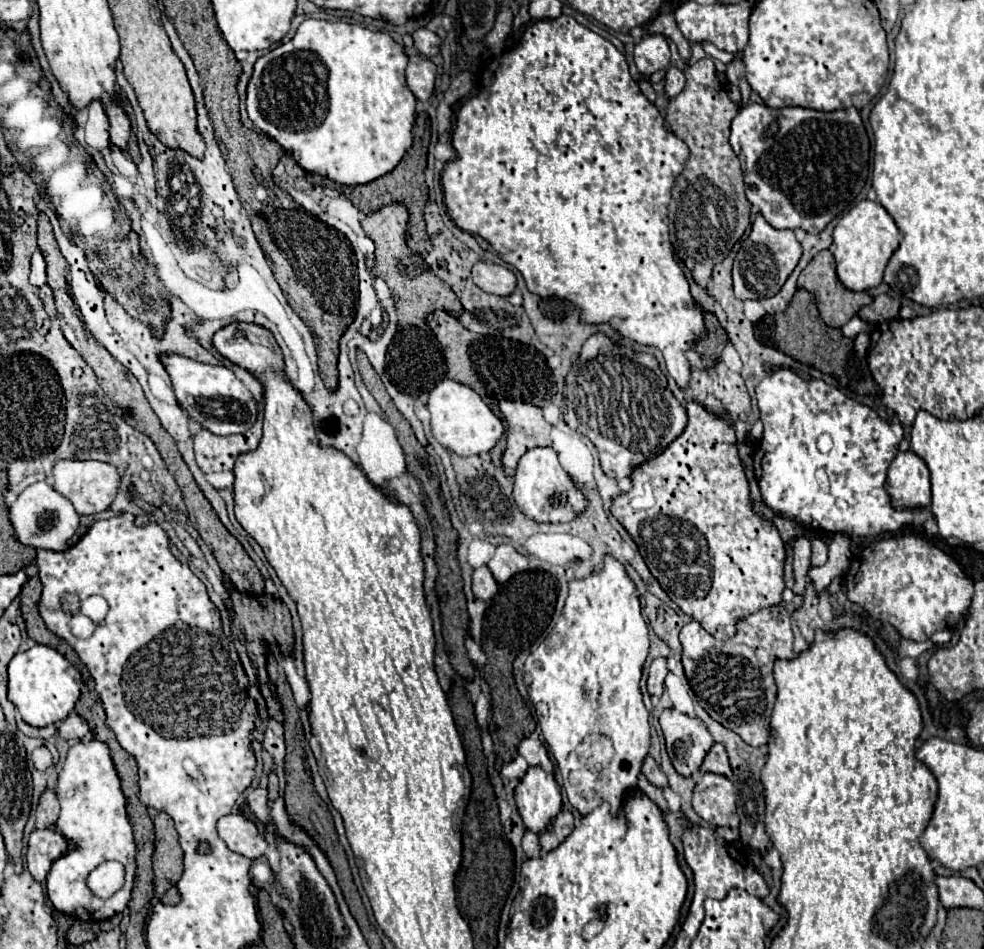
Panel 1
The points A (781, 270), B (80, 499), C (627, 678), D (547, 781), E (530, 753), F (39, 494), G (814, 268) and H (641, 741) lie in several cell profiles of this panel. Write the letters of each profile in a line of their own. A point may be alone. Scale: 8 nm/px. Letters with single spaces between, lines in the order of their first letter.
A
B
C H
D
E
F
G

